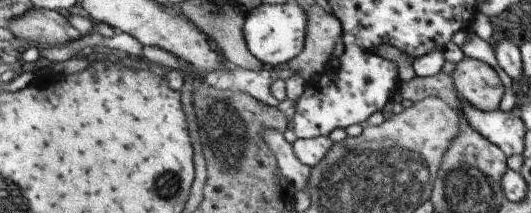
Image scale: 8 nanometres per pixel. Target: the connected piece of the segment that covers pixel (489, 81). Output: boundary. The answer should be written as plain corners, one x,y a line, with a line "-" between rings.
463,57
451,72
457,96
481,111
498,109
504,86
494,69
485,62

